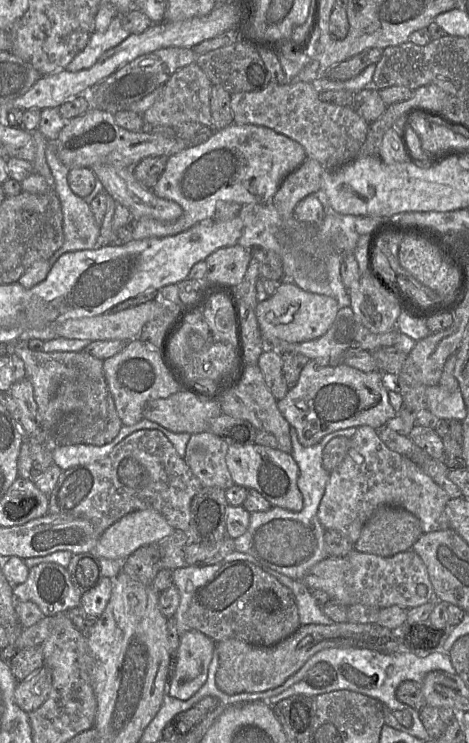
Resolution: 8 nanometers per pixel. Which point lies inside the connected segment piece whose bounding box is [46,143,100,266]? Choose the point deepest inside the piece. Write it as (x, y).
(81, 232)

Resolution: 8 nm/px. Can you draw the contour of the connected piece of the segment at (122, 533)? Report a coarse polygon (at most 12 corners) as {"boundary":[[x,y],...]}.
{"boundary":[[153,509],[110,525],[90,553],[125,560],[174,531]]}

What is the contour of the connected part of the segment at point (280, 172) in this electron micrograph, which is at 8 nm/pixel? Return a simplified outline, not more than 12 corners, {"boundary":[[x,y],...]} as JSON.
{"boundary":[[233,123],[169,156],[152,189],[181,217],[133,239],[213,219],[220,201],[269,204],[306,158],[264,126]]}

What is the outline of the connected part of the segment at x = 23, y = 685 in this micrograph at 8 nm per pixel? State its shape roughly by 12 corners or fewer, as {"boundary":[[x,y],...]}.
{"boundary":[[44,665],[18,681],[14,702],[30,713],[45,702],[52,673]]}

